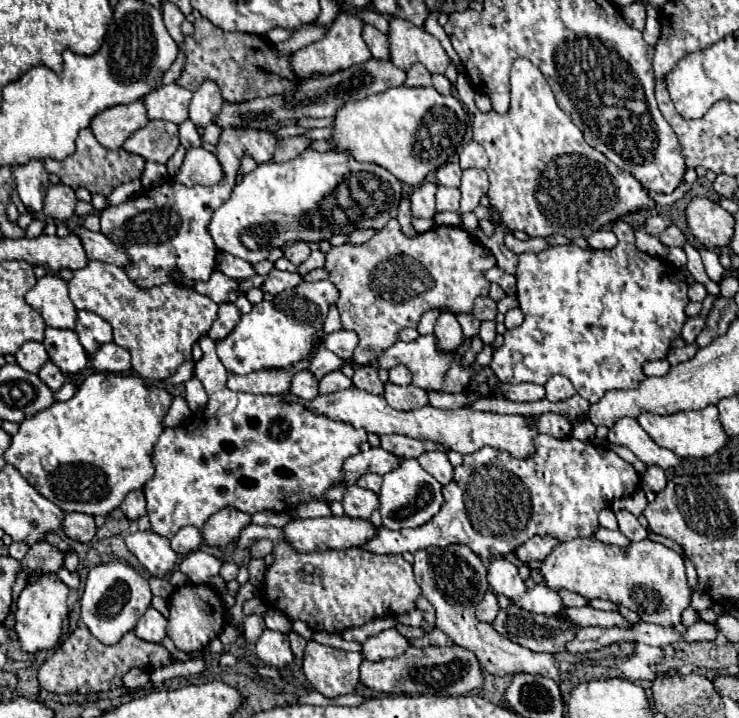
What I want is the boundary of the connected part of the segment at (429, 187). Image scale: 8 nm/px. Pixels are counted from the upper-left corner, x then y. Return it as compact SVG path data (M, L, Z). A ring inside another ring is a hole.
M436 183L420 185L410 197L412 215L424 217L424 219L434 219L436 217L436 191L438 191Z

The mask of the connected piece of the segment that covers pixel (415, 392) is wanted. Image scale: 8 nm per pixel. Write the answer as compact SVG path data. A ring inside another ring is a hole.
M390 381L384 383L384 397L390 407L400 411L410 411L428 405L428 393L416 385L392 385Z

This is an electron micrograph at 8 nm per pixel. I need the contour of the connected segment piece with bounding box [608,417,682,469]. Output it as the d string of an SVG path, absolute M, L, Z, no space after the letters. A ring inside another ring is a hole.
M622 417L610 427L608 441L628 447L646 465L658 465L662 469L668 469L668 467L680 465L682 461L672 451L656 445L650 439L650 435L638 425L638 421L630 417Z

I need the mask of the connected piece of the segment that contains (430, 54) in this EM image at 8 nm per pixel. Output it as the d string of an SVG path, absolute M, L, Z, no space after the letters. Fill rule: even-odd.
M400 17L390 19L388 29L390 61L400 69L410 69L414 63L422 63L430 73L446 73L450 63L440 41L428 31L404 21Z

